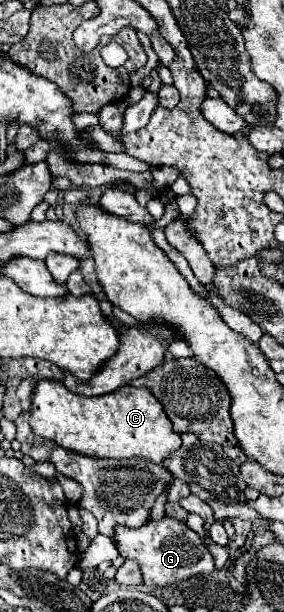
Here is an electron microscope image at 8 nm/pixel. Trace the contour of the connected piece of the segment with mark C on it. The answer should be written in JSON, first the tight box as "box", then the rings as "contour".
{"box":[30,379,182,463],"contour":[[[40,379],[32,395],[30,427],[36,435],[54,441],[58,447],[98,459],[146,457],[162,463],[174,453],[182,439],[174,433],[162,403],[146,387],[120,387],[100,397],[84,397],[70,393],[62,381]]]}

